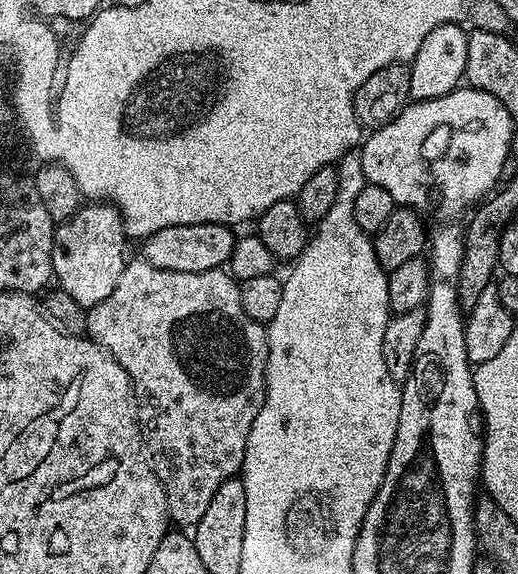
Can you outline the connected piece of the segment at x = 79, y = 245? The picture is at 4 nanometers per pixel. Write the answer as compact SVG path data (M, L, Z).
M96 200L81 205L70 220L55 227L52 236L52 276L55 285L70 292L78 304L86 308L97 306L106 300L106 296L110 296L110 292L114 292L114 284L118 284L118 276L122 276L126 261L124 242L124 223L115 209Z

